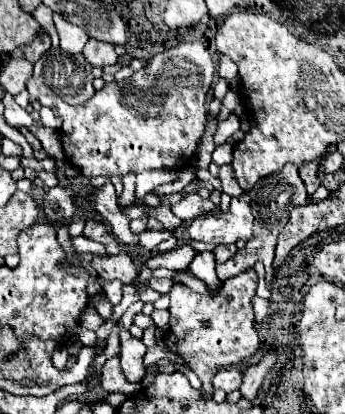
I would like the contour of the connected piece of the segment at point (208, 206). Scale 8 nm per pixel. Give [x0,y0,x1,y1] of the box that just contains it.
[171,193,215,221]

